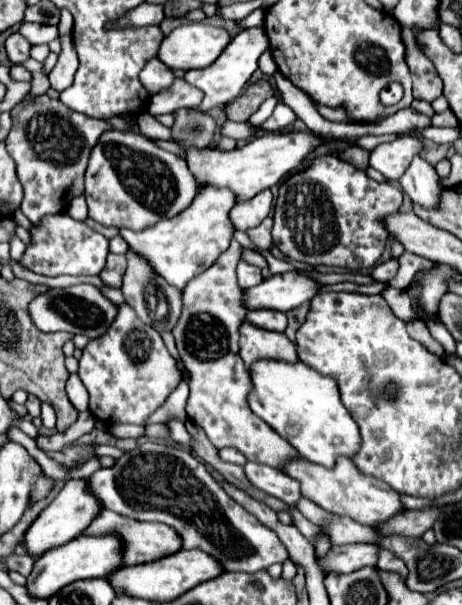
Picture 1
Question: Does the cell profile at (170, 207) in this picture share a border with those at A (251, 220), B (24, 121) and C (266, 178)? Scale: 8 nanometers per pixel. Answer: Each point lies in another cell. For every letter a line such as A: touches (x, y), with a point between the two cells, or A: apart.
A: apart
B: touches (89, 157)
C: touches (191, 171)

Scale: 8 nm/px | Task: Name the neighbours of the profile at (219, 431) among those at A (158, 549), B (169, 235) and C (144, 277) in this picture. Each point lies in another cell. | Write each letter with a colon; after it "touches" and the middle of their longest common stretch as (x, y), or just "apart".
A: apart
B: touches (210, 266)
C: touches (180, 312)

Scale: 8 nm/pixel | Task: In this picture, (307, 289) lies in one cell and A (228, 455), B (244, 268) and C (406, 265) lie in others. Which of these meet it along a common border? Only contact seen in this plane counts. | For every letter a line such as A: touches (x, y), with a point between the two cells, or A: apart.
A: apart
B: touches (254, 286)
C: apart

